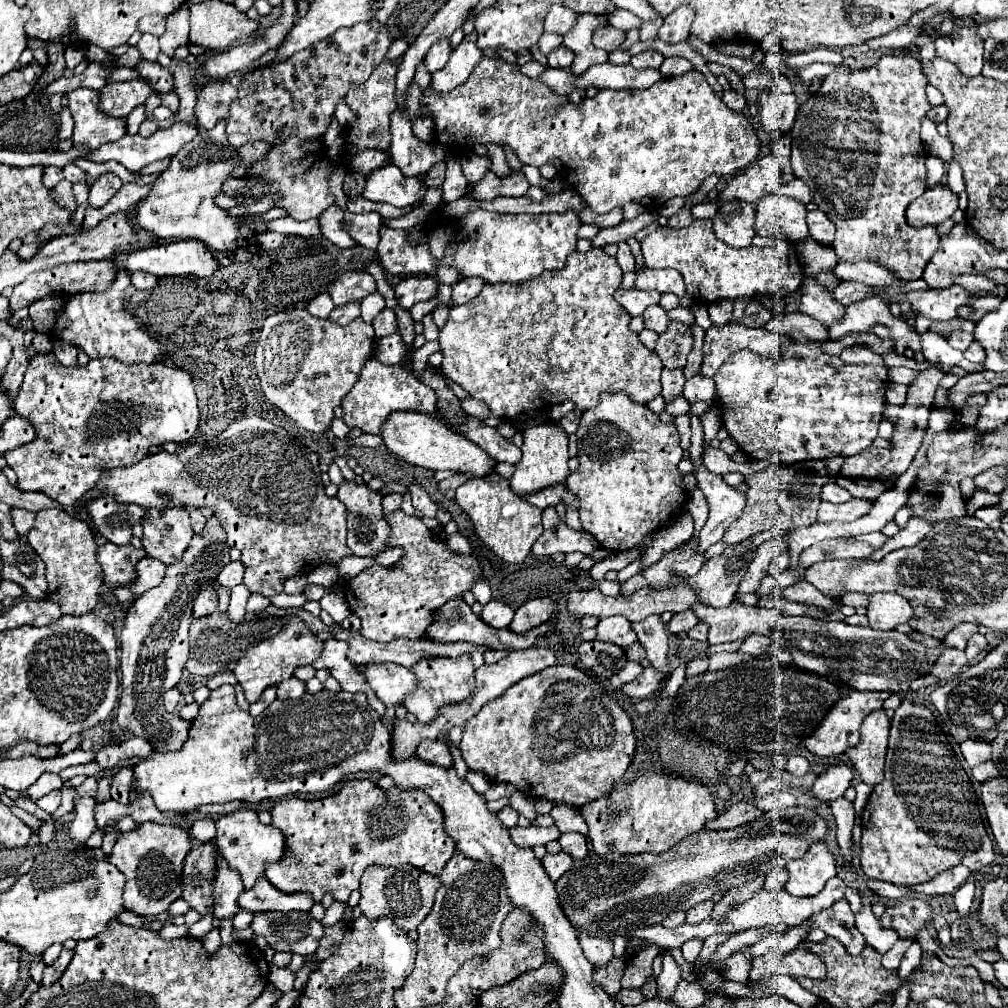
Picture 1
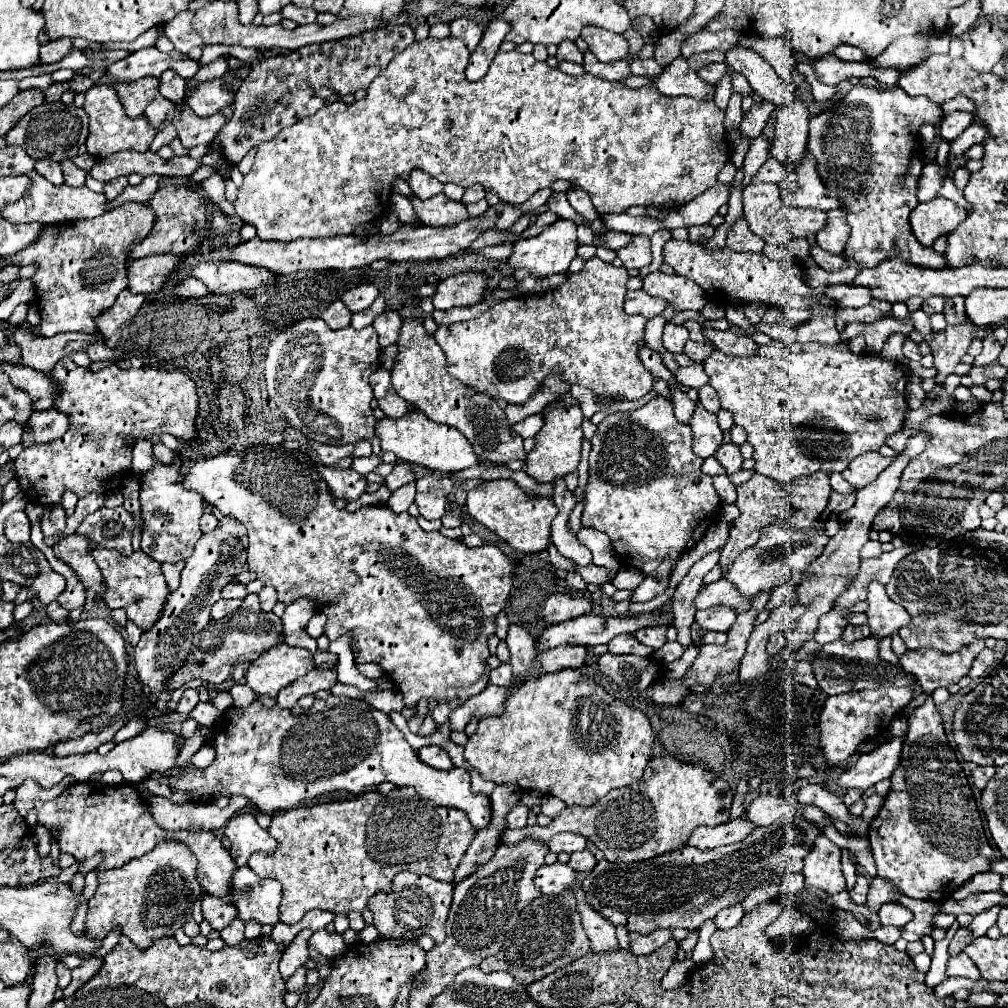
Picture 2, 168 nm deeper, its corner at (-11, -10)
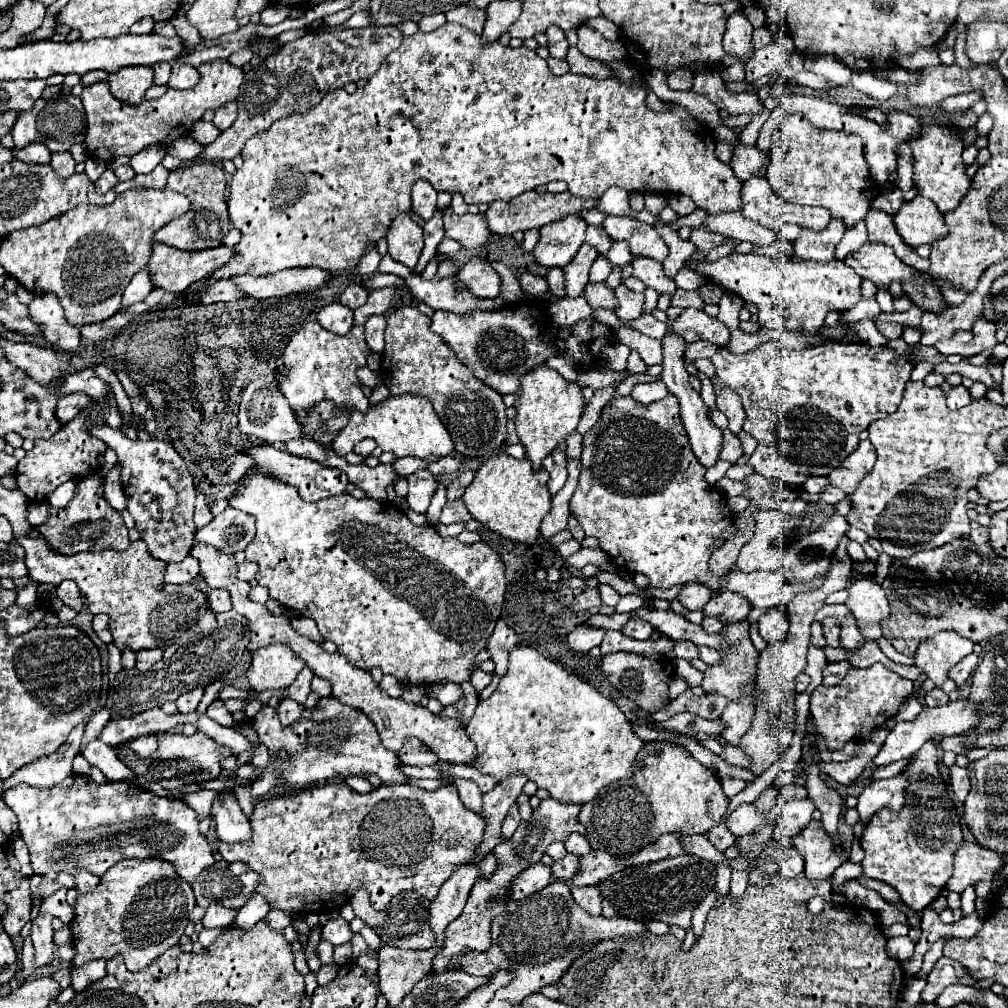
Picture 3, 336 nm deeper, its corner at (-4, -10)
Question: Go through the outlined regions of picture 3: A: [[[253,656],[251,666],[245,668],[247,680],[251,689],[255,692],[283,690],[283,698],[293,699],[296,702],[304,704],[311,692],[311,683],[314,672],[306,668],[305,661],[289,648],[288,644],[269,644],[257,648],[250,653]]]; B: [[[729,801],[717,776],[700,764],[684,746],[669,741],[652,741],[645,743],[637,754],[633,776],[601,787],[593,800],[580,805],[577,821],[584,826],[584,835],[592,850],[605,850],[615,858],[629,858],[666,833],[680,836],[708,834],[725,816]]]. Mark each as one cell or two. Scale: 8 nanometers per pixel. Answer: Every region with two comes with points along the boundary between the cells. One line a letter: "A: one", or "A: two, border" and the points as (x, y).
A: two, border (305, 666), (290, 684), (282, 689)
B: one

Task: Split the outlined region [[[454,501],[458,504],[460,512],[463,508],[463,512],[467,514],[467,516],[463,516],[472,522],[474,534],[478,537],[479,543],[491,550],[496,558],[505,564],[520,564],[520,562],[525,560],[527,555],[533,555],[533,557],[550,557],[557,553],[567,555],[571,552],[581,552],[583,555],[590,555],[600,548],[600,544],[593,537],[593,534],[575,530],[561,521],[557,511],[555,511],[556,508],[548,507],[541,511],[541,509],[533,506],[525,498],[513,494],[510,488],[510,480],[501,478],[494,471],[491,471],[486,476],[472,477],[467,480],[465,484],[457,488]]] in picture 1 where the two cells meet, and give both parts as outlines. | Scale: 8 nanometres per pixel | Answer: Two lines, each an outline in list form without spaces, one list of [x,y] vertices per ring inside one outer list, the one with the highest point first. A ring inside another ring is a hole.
[[[494,471],[486,476],[471,478],[457,488],[454,498],[460,512],[465,512],[465,518],[472,522],[474,534],[479,543],[495,554],[500,562],[505,564],[520,564],[530,555],[534,542],[541,536],[542,511],[533,506],[525,498],[513,494],[510,480],[501,478]]]
[[[548,507],[542,511],[541,536],[534,542],[530,555],[533,557],[550,557],[553,554],[581,552],[590,555],[600,548],[600,544],[589,532],[578,531],[561,521],[556,508]]]

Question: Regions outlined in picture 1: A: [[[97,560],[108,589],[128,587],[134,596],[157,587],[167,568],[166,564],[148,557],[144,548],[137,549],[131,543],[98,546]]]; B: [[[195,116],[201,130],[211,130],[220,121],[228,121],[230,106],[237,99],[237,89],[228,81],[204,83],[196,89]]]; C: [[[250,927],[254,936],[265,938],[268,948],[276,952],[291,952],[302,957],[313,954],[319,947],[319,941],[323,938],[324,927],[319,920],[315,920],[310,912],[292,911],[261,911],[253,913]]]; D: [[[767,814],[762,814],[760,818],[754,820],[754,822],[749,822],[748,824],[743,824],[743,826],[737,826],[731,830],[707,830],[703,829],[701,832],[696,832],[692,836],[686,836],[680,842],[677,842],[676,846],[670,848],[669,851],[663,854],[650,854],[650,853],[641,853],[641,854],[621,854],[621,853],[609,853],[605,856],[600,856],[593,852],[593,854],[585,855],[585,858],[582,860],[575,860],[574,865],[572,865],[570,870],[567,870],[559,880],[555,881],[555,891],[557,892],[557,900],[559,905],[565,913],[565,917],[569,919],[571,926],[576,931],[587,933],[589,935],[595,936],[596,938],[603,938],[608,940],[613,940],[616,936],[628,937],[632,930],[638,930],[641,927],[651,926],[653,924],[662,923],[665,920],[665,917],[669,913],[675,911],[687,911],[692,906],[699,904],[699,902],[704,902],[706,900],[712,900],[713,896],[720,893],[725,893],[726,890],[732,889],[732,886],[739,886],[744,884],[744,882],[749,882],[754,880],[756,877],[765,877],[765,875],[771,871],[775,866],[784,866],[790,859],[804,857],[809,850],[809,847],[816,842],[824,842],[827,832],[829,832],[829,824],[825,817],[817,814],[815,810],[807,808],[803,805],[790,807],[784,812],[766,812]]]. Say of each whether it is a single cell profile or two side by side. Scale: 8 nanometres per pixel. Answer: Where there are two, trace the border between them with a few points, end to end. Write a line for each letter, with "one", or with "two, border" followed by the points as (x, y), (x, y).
A: two, border (146, 556), (135, 565), (135, 579), (128, 586)
B: one
C: one
D: one

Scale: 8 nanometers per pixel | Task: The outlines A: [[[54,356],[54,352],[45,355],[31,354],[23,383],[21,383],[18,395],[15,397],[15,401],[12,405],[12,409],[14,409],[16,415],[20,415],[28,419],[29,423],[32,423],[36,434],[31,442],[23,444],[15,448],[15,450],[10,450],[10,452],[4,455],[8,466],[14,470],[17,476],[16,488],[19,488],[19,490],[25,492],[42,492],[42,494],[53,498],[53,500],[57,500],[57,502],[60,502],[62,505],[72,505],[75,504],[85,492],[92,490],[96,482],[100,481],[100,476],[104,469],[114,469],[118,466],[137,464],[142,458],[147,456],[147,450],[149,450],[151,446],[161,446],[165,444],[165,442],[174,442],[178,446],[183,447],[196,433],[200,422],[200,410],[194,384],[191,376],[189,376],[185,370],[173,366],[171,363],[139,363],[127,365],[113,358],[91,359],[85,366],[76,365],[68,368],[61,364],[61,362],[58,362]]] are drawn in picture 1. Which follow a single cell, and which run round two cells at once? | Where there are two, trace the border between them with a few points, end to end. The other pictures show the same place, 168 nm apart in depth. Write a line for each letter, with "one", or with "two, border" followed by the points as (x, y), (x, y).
A: one

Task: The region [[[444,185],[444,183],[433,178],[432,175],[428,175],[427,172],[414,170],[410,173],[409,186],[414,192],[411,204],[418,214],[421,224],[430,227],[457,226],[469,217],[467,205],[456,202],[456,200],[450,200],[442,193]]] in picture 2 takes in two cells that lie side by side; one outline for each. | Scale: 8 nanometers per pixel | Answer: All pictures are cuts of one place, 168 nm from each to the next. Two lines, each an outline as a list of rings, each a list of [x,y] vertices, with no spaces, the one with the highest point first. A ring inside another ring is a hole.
[[[414,170],[410,173],[409,186],[414,192],[413,197],[418,197],[419,200],[428,200],[436,194],[441,194],[444,189],[444,183],[438,182],[432,175],[421,170]]]
[[[444,193],[428,200],[413,197],[411,204],[421,224],[430,227],[457,226],[469,217],[467,205],[450,200]]]

